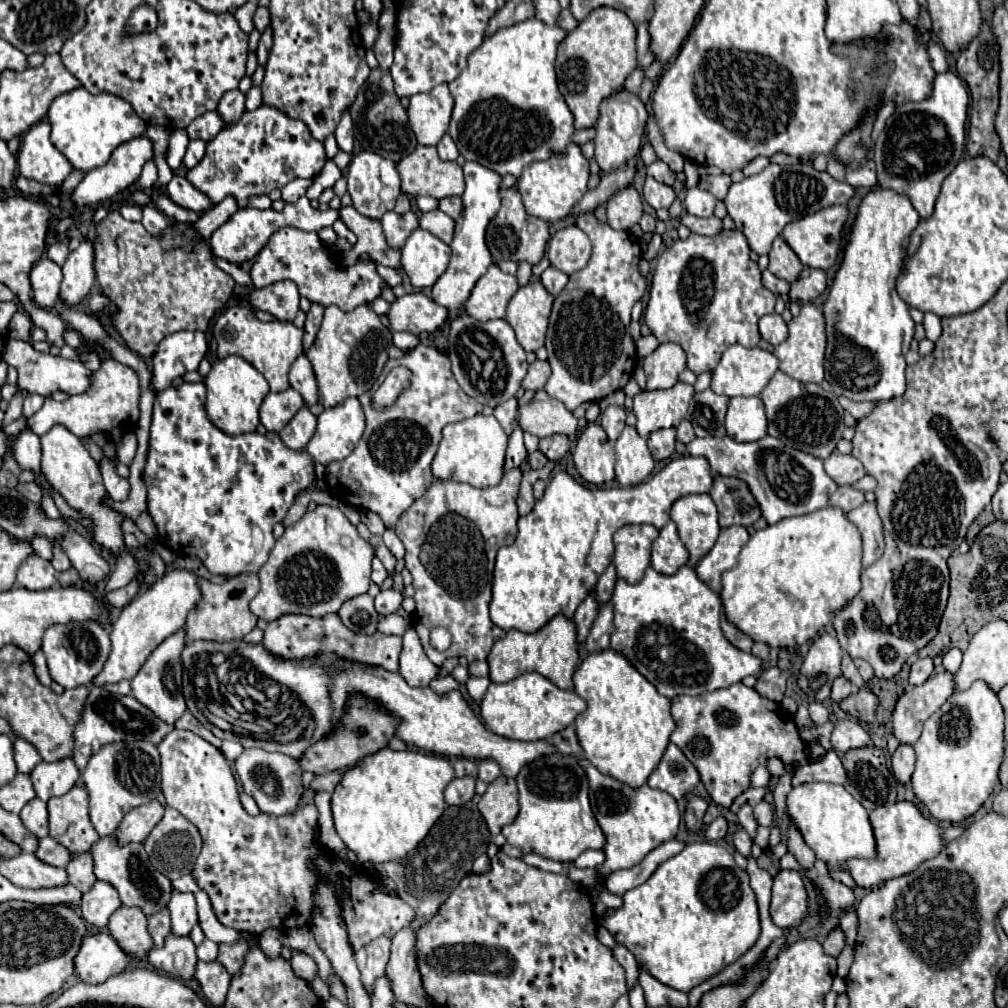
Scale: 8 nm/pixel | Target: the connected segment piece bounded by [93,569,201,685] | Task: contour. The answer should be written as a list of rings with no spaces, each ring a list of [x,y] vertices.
[[[169,569],[161,579],[157,579],[151,587],[147,587],[143,593],[139,593],[125,609],[121,611],[119,619],[111,627],[111,655],[103,667],[103,671],[95,677],[93,685],[105,685],[105,683],[117,683],[121,679],[133,679],[145,659],[151,655],[151,651],[185,627],[187,613],[199,603],[201,591],[199,591],[199,577],[193,571],[187,569]]]

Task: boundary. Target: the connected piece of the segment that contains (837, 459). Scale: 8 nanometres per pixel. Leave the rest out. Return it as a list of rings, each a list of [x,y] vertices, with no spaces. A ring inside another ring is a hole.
[[[831,453],[825,459],[825,471],[837,485],[853,485],[865,475],[865,467],[853,455]]]

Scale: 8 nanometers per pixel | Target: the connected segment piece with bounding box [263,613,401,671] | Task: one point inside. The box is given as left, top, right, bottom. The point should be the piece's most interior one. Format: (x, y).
(290, 636)

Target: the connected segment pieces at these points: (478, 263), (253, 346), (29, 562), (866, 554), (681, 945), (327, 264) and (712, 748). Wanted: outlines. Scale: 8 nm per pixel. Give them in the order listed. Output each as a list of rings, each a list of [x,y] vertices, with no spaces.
[[[467,161],[465,167],[465,193],[463,193],[463,213],[461,217],[455,221],[455,239],[451,243],[453,255],[451,255],[451,263],[449,269],[439,277],[439,281],[433,285],[433,299],[449,309],[449,321],[453,321],[459,313],[459,307],[467,301],[467,297],[471,295],[471,289],[475,287],[477,279],[481,275],[485,275],[487,267],[493,263],[491,253],[487,251],[487,243],[485,243],[485,233],[487,233],[487,223],[497,215],[499,211],[499,185],[501,185],[501,175],[495,175],[495,171],[475,163],[475,161]]]
[[[233,305],[227,307],[225,311],[219,313],[219,317],[213,321],[213,335],[217,339],[217,355],[227,357],[227,355],[239,355],[255,369],[265,375],[269,387],[273,393],[289,389],[287,373],[291,363],[303,353],[303,329],[297,329],[293,323],[283,323],[283,321],[259,321],[255,313],[249,307],[243,305]]]
[[[39,555],[27,557],[17,571],[17,583],[31,591],[51,589],[57,585],[57,581],[59,581],[59,573],[53,569],[49,561],[41,559]]]
[[[863,503],[857,509],[847,513],[849,521],[857,525],[863,537],[863,567],[873,565],[885,549],[885,539],[883,539],[883,525],[877,513],[875,503]]]
[[[709,841],[689,843],[679,855],[661,863],[643,885],[623,895],[621,909],[603,915],[603,925],[615,935],[617,943],[625,945],[635,955],[645,971],[661,983],[685,993],[735,963],[759,937],[757,901],[747,871],[737,867],[733,855],[725,847]]]
[[[281,227],[279,231],[275,231],[275,235],[271,235],[271,239],[253,259],[249,275],[257,289],[267,287],[275,281],[289,279],[297,283],[299,293],[311,303],[319,303],[323,307],[335,305],[341,311],[351,311],[359,305],[369,305],[371,301],[381,297],[383,287],[387,287],[387,283],[377,273],[375,261],[357,259],[353,267],[345,267],[329,253],[329,247],[317,237],[317,233],[301,231],[297,227]]]
[[[735,683],[725,689],[703,693],[697,697],[679,695],[673,699],[673,719],[677,723],[671,733],[671,743],[675,743],[685,757],[699,771],[701,783],[705,785],[711,801],[721,807],[729,807],[743,791],[751,787],[751,773],[757,765],[767,763],[771,757],[789,761],[793,765],[793,785],[803,783],[845,783],[847,775],[841,765],[841,757],[831,751],[819,761],[809,761],[809,751],[797,733],[797,725],[789,713],[775,701],[761,697],[755,689]]]

